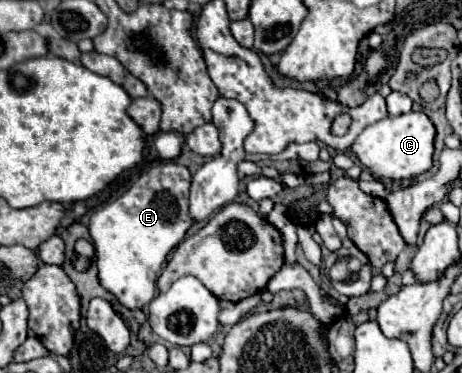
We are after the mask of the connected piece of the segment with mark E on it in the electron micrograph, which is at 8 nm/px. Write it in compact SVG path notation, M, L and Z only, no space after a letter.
M174 162L152 166L126 194L90 218L88 228L96 246L100 282L130 310L144 308L154 298L156 278L168 252L184 240L194 222L188 212L190 180L186 166Z

